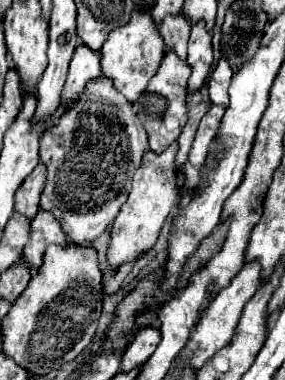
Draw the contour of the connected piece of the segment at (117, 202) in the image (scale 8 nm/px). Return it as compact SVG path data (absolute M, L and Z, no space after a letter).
M93 79L85 93L81 95L81 101L73 105L71 109L63 111L57 125L51 125L41 139L39 149L39 163L47 169L47 181L45 189L41 193L41 209L49 211L63 227L67 239L75 245L89 245L93 239L97 239L115 219L119 213L119 207L125 203L131 179L147 151L147 133L143 131L143 125L137 119L135 105L129 103L113 85L111 79Z

